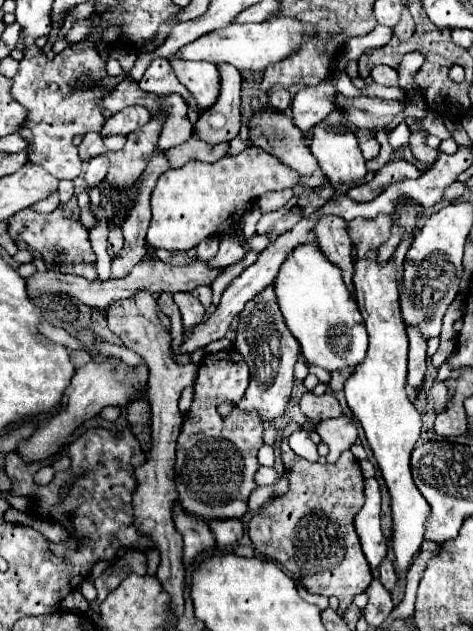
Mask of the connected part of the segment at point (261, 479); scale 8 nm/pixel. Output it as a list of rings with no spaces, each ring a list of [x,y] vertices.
[[[261,466],[259,470],[257,470],[257,484],[259,486],[267,486],[267,484],[273,484],[277,478],[279,478],[279,472],[275,470],[275,468],[265,468],[265,466]]]

